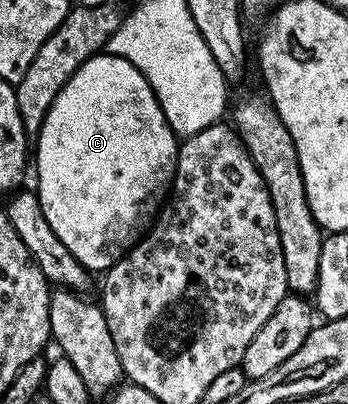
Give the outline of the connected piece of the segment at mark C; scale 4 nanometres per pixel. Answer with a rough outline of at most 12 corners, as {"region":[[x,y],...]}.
{"region":[[95,54],[36,142],[36,193],[85,270],[147,233],[180,142]]}

